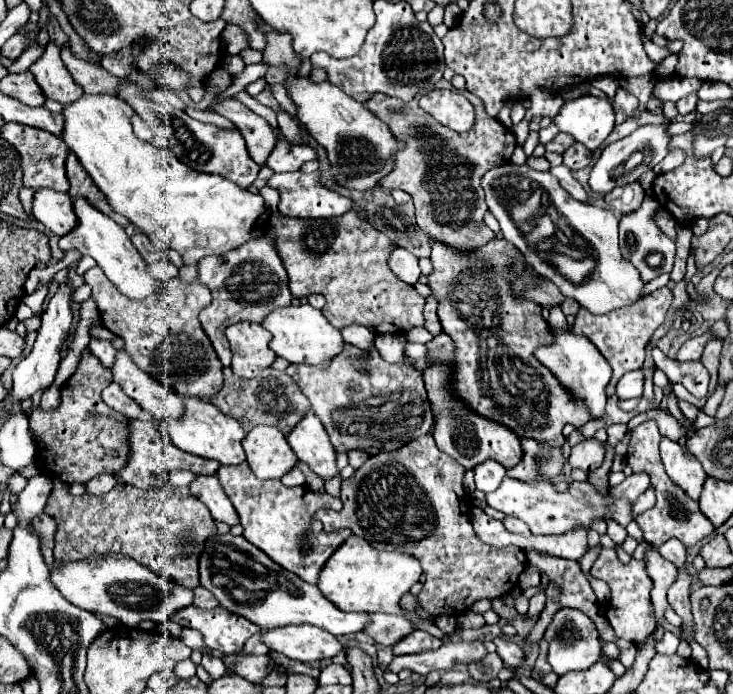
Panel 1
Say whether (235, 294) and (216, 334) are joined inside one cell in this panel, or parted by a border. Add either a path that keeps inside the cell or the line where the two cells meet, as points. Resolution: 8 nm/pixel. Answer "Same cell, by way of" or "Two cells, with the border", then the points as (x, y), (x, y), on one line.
Same cell, by way of (220, 299)

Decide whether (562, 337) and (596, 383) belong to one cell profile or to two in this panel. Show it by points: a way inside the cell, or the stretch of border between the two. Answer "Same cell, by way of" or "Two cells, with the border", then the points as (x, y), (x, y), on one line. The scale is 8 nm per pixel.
Same cell, by way of (600, 380)

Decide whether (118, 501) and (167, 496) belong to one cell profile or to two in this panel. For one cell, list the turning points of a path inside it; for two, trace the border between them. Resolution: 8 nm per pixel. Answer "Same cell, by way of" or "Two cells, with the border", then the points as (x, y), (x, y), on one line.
Same cell, by way of (143, 509)

